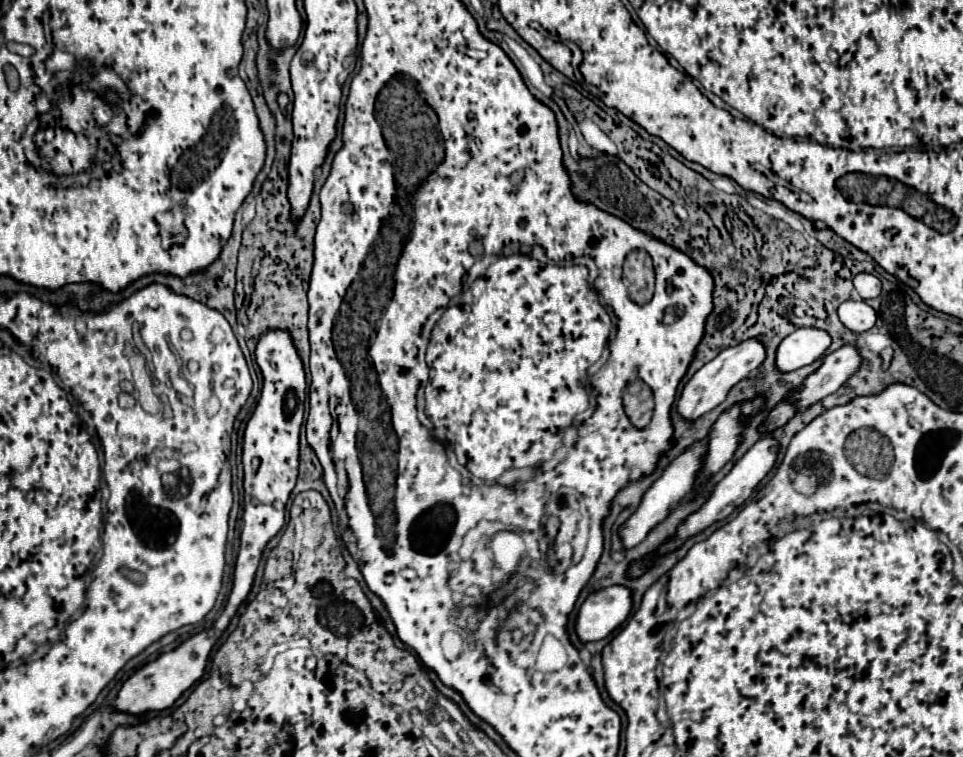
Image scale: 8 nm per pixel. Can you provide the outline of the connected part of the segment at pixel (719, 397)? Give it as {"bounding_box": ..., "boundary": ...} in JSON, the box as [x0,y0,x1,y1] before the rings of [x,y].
{"bounding_box":[677,339,765,421],"boundary":[[[749,339],[745,343],[739,343],[735,347],[727,347],[723,349],[713,361],[705,363],[683,387],[681,391],[681,397],[677,401],[677,413],[685,419],[685,421],[695,421],[699,419],[703,413],[715,409],[723,399],[725,395],[729,393],[729,389],[741,381],[743,377],[747,377],[749,373],[753,373],[765,359],[765,349],[761,345],[761,341],[757,339]]]}

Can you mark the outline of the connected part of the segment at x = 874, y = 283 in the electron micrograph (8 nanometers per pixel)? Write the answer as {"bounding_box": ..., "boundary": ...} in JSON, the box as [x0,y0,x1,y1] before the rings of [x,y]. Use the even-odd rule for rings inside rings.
{"bounding_box":[853,273,881,299],"boundary":[[[859,273],[853,279],[853,283],[855,283],[855,289],[861,295],[861,299],[873,299],[873,297],[879,297],[879,293],[881,293],[881,281],[869,273]]]}

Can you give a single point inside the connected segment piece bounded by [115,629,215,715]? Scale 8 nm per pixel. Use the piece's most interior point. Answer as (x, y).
(159, 684)

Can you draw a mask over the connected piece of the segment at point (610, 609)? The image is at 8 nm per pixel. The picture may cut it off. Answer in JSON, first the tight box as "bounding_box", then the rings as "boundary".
{"bounding_box":[575,587,631,643],"boundary":[[[607,587],[591,593],[579,607],[575,633],[583,643],[605,639],[631,613],[631,591],[627,587]]]}

